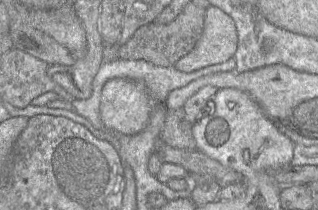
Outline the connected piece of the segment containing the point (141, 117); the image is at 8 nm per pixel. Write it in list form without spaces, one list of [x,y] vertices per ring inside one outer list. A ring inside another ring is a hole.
[[[114,78],[103,86],[100,116],[106,130],[134,135],[147,127],[154,105],[142,83]]]

